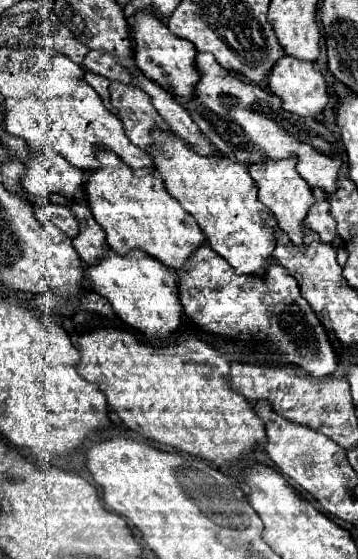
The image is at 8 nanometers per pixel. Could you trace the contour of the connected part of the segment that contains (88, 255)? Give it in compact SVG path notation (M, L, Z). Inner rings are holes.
M73 199L69 201L69 209L73 211L73 215L77 217L81 231L79 235L73 239L73 247L79 253L79 257L87 263L93 265L95 261L101 259L103 255L103 243L105 243L105 231L101 229L101 225L93 219L89 207L85 201L81 199Z

